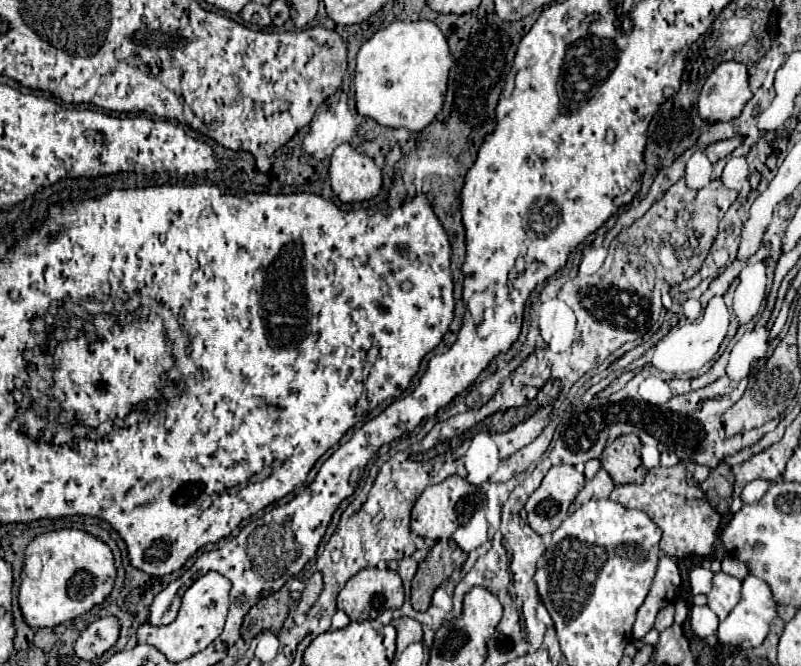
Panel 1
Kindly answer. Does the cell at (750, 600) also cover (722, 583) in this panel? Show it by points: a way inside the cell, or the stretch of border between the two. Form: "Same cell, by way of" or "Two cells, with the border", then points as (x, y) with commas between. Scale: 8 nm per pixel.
Two cells, with the border (720, 622), (724, 621), (733, 610), (733, 607), (739, 603), (742, 580)

